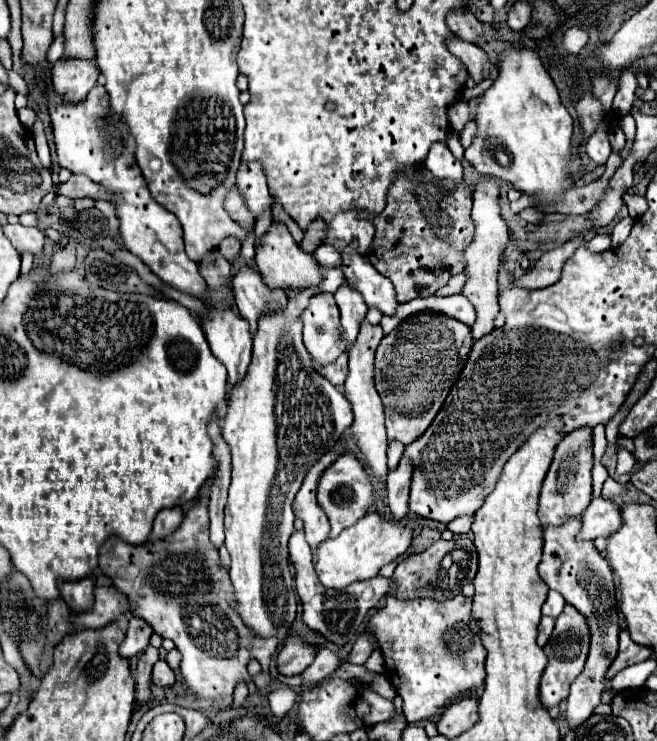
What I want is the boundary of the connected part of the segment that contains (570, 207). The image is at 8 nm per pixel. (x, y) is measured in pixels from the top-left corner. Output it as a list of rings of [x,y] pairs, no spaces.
[[[613,153],[609,157],[609,161],[605,163],[605,173],[599,179],[595,179],[595,181],[583,185],[583,187],[569,189],[567,195],[563,197],[563,201],[559,201],[555,205],[555,211],[557,213],[565,213],[565,215],[591,213],[597,207],[597,203],[601,201],[601,197],[605,195],[605,189],[609,185],[609,177],[613,177],[613,173],[615,173],[619,163],[621,163],[621,157]]]

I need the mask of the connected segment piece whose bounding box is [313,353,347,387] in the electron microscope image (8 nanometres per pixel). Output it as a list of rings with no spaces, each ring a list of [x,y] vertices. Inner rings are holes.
[[[341,353],[337,361],[329,363],[329,365],[319,365],[317,361],[313,361],[313,367],[317,369],[317,373],[321,377],[325,377],[329,383],[341,387],[345,377],[347,377],[347,353]]]

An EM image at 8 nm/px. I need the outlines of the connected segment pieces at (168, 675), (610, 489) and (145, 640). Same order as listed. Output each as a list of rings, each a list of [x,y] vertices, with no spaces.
[[[157,661],[151,673],[151,681],[157,687],[171,687],[175,683],[175,673],[169,669],[169,665],[165,661]]]
[[[609,477],[603,485],[601,497],[604,499],[612,499],[615,496],[624,495],[625,491],[627,491],[625,485],[616,482]]]
[[[133,617],[133,619],[129,621],[129,629],[127,629],[127,633],[125,633],[125,639],[123,639],[123,643],[119,645],[119,655],[121,655],[123,659],[131,659],[131,657],[143,653],[145,647],[149,645],[151,633],[153,633],[153,629],[151,629],[145,621]]]

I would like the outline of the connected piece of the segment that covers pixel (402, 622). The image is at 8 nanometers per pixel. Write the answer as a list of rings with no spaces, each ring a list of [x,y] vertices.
[[[389,593],[385,597],[385,607],[377,609],[375,615],[369,617],[367,629],[375,633],[379,641],[379,649],[385,659],[383,675],[391,681],[395,691],[401,695],[403,715],[409,725],[439,715],[459,695],[475,691],[483,685],[487,649],[481,643],[479,621],[471,617],[473,615],[471,603],[473,599],[465,595],[437,601],[437,599],[399,599],[395,593]]]

